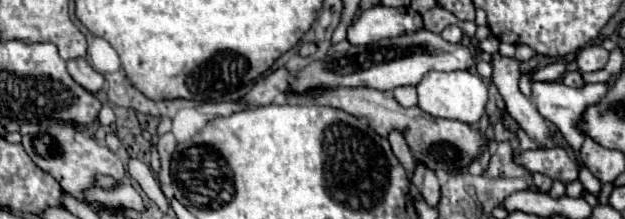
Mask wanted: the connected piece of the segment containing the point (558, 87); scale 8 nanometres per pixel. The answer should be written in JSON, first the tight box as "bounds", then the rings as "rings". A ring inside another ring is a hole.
{"bounds":[531,82,609,160],"rings":[[[533,82],[531,84],[531,102],[537,106],[537,110],[543,118],[551,120],[561,130],[561,134],[565,136],[567,144],[571,146],[571,150],[575,152],[575,156],[579,160],[579,148],[581,148],[585,136],[575,128],[575,122],[583,116],[585,108],[589,104],[599,102],[607,94],[607,90],[609,90],[607,84],[587,84],[583,88],[569,88],[563,82]]]}

